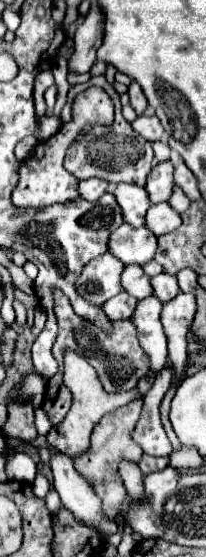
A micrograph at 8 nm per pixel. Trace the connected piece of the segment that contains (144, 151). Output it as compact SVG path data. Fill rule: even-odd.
M96 75L92 77L88 83L82 83L82 85L74 85L70 87L68 91L68 101L66 105L62 107L62 113L60 113L60 119L64 123L68 123L72 119L72 101L74 97L92 87L92 85L98 85L102 87L104 91L108 91L108 95L112 97L114 101L114 123L108 125L108 127L90 127L86 129L84 133L80 133L76 137L76 141L72 143L68 155L66 155L66 161L64 161L64 167L66 171L70 171L76 179L90 179L90 177L98 177L98 179L106 179L110 183L134 183L134 185L146 185L146 177L150 173L150 167L152 167L152 143L146 141L144 137L138 137L138 133L134 133L132 125L122 117L122 105L120 105L120 97L118 93L114 91L114 87L106 81L104 75Z

